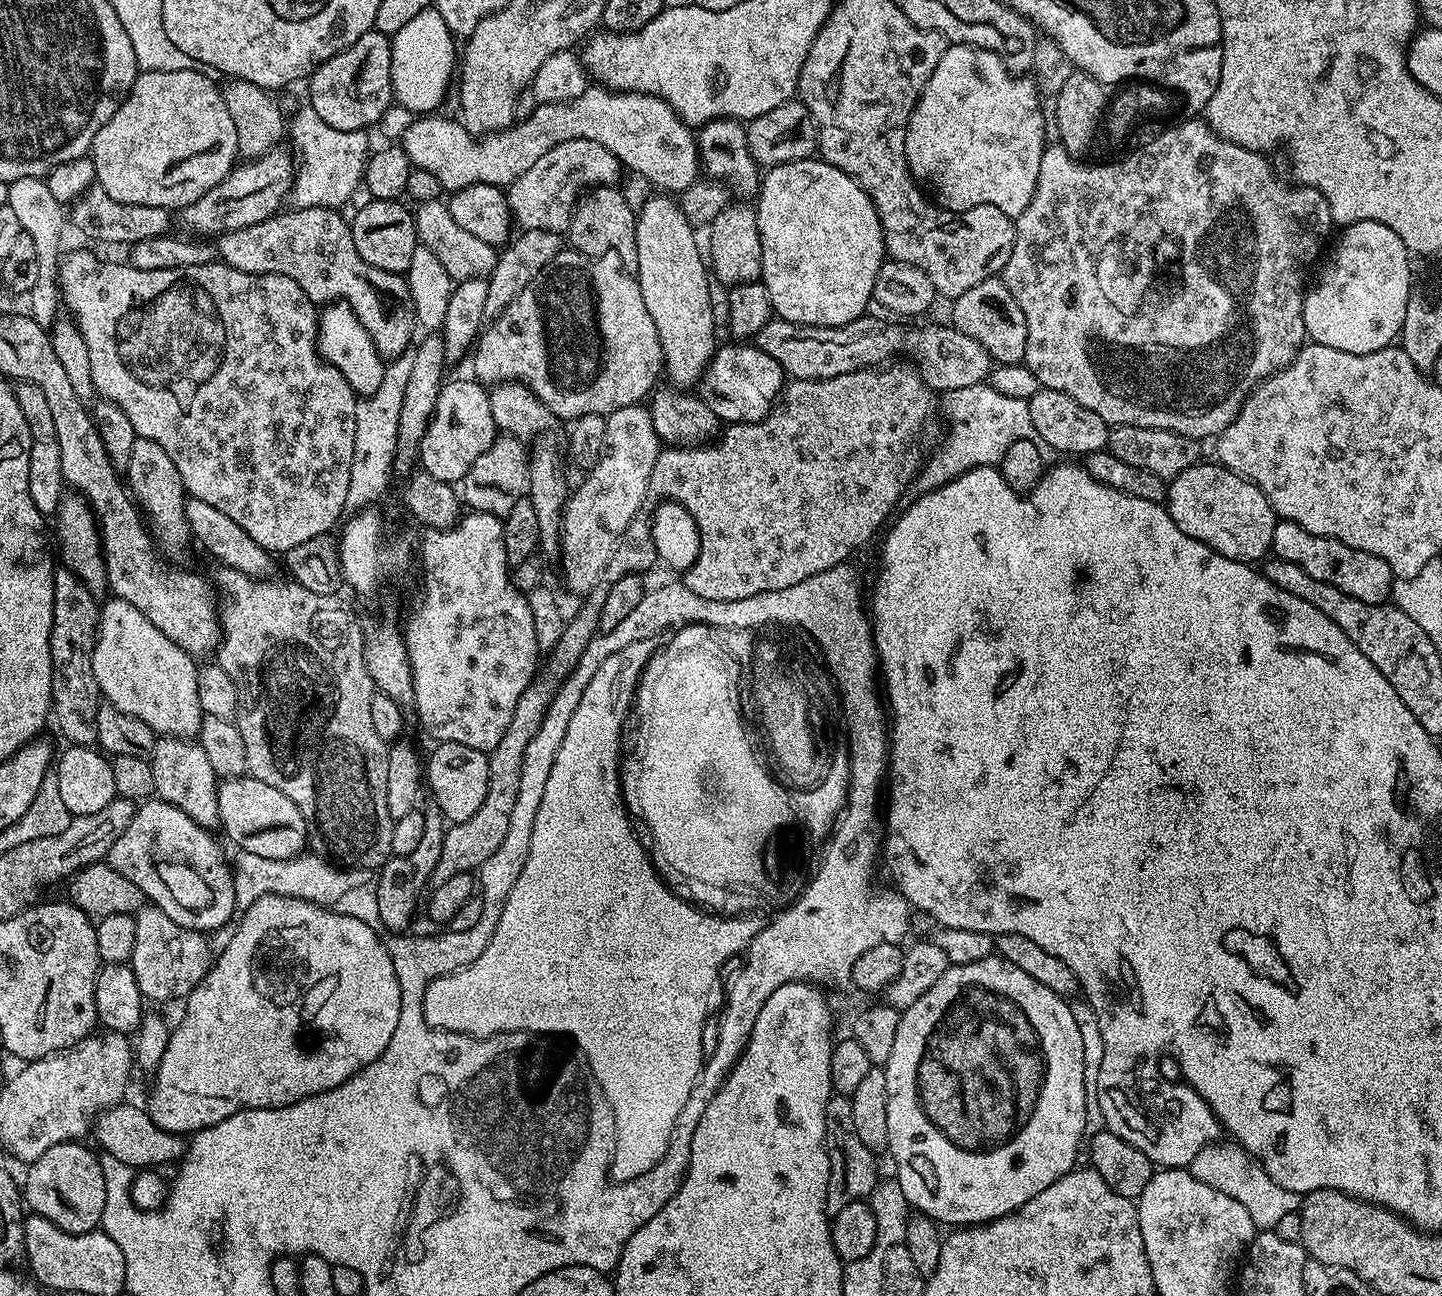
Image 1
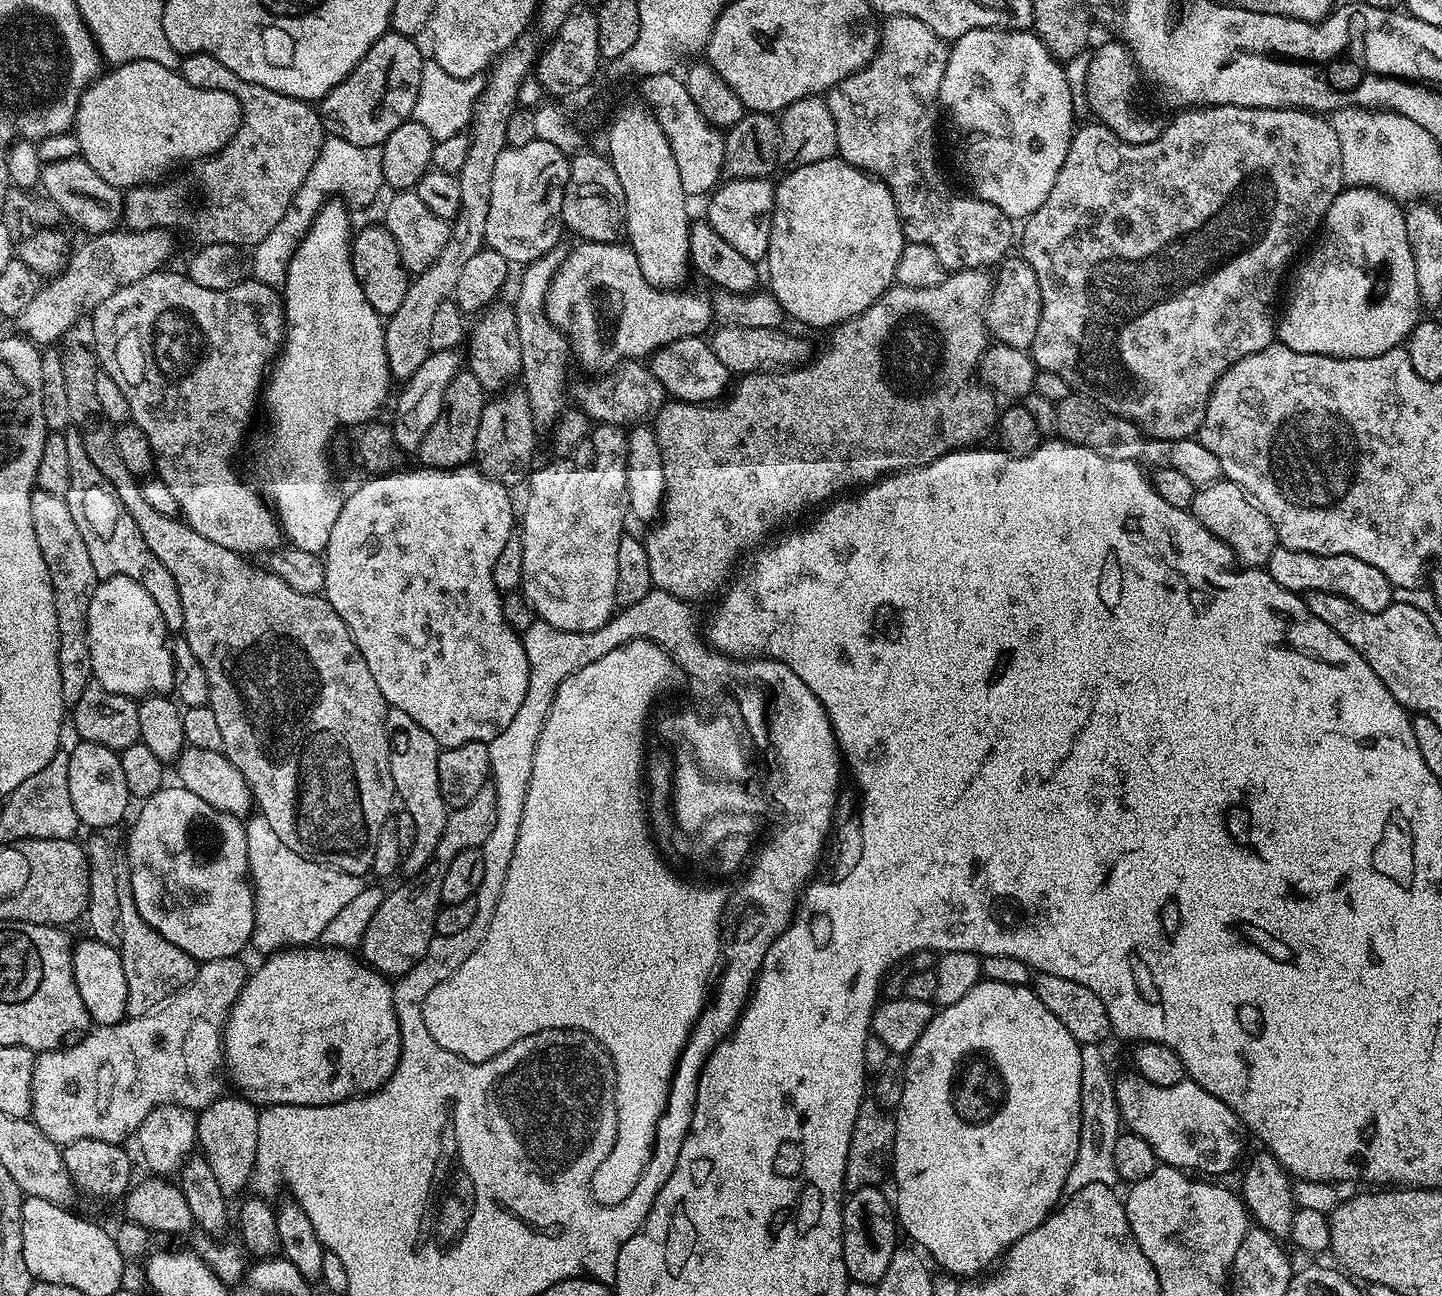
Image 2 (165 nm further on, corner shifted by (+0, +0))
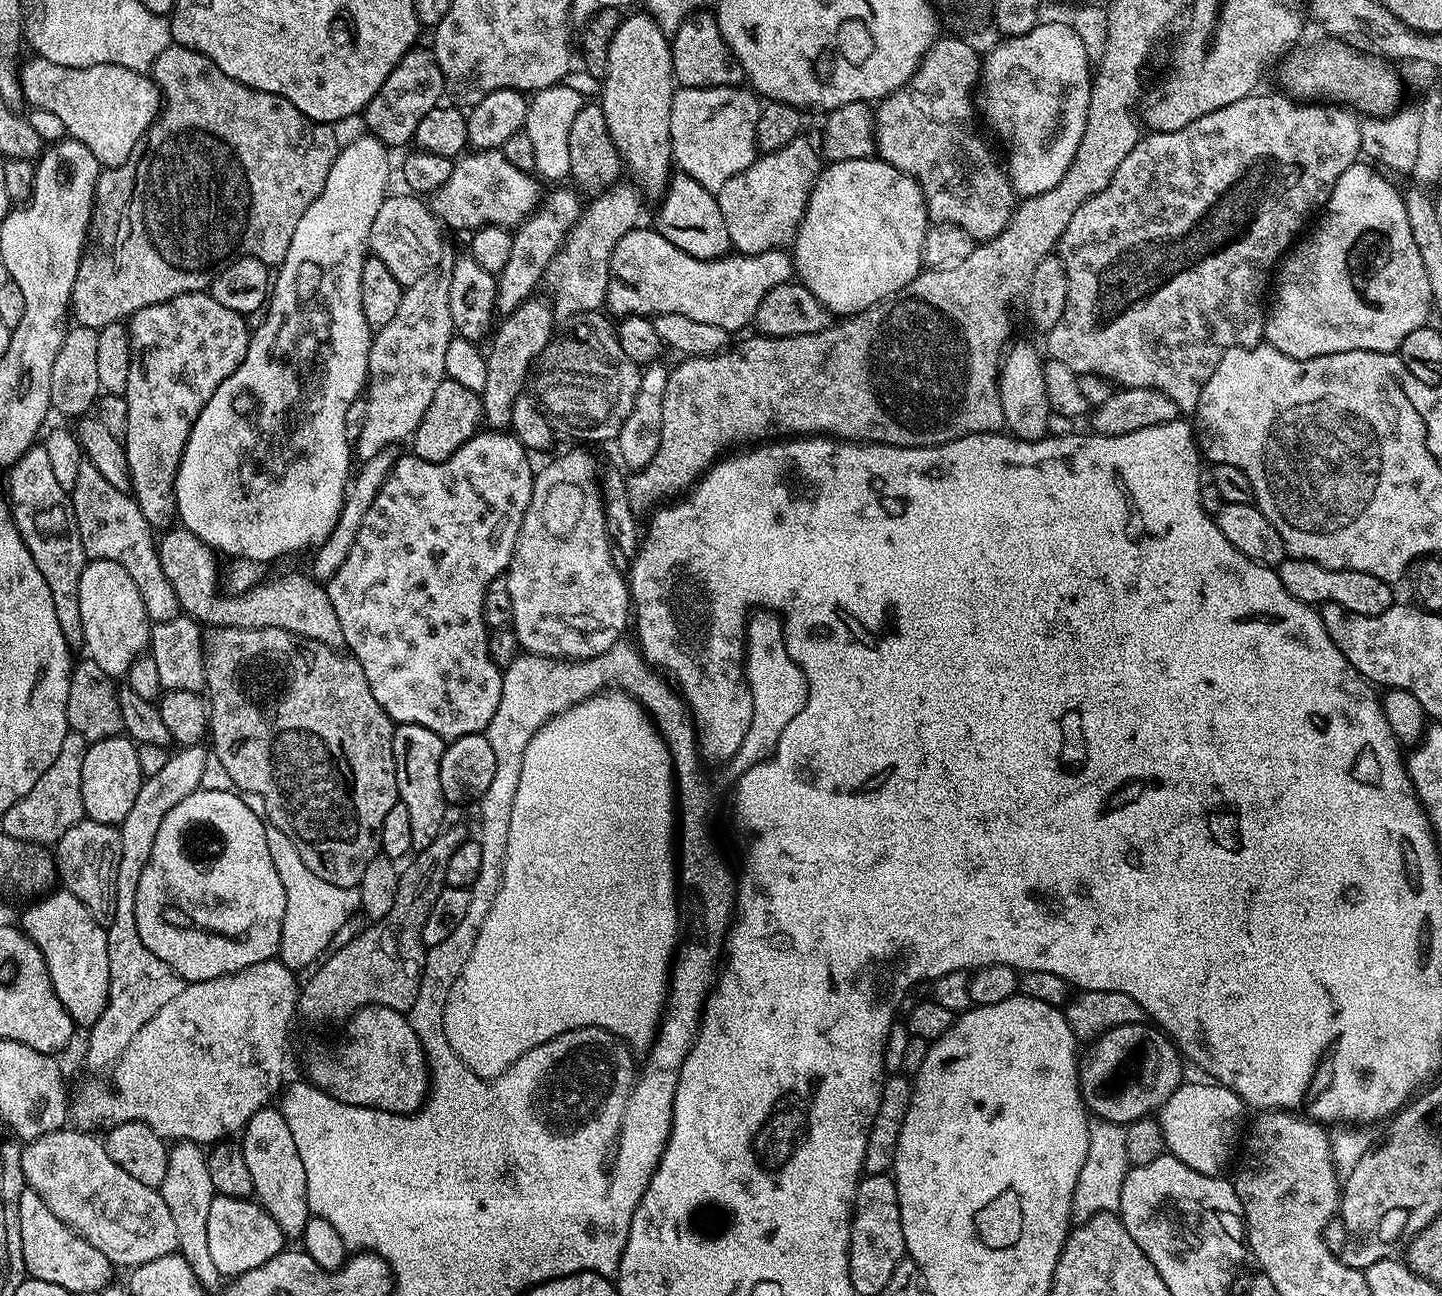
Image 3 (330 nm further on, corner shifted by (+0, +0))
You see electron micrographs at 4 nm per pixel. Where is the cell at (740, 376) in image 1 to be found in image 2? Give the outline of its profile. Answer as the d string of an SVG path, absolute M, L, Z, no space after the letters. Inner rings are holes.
M704 336L678 338L678 342L662 346L652 353L650 367L672 400L684 400L688 404L710 404L719 401L730 388L730 371Z

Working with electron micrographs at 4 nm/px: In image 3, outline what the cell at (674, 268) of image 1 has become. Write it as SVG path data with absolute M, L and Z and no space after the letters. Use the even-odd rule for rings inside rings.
M640 10L633 16L625 15L610 42L608 69L602 78L604 93L598 103L606 114L606 126L610 126L610 138L618 150L623 167L645 197L659 198L664 195L668 181L674 172L672 139L670 138L670 106L678 87L672 74L672 46L669 37L647 11Z

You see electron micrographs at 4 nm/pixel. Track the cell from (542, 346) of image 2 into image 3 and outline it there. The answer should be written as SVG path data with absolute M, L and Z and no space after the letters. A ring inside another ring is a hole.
M617 182L605 188L595 197L592 205L580 213L580 221L564 239L560 253L554 257L546 271L546 284L552 287L550 303L557 317L571 318L583 312L599 312L605 307L608 298L610 279L610 258L618 238L631 228L637 227L640 220L640 200L642 193L635 183Z

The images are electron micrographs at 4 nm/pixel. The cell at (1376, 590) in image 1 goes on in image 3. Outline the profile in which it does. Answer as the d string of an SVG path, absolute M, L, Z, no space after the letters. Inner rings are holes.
M1286 558L1278 565L1282 586L1294 598L1303 604L1319 606L1321 604L1337 604L1354 614L1377 616L1391 608L1394 603L1393 585L1387 584L1382 578L1374 578L1374 574L1362 574L1349 568L1324 568L1313 560Z

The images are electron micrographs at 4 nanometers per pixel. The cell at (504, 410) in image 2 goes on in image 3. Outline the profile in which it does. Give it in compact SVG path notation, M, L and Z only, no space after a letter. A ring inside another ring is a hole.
M536 299L523 300L518 310L503 317L491 333L492 345L488 352L486 348L486 386L480 393L480 400L484 403L484 420L489 429L504 430L511 425L516 397L525 391L537 356L554 339L554 309L547 299Z

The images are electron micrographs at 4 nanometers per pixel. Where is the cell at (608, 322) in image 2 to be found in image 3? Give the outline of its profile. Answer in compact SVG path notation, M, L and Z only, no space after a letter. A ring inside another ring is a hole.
M655 227L631 228L622 238L618 238L618 246L614 246L614 254L610 258L610 279L608 279L608 298L606 308L613 317L646 316L655 318L666 314L682 314L697 322L720 326L729 334L735 334L739 328L753 323L770 290L779 284L787 284L793 279L794 265L787 251L774 248L769 252L741 256L729 254L716 260L703 260L686 254L686 250L678 250L674 242L665 238L663 232Z

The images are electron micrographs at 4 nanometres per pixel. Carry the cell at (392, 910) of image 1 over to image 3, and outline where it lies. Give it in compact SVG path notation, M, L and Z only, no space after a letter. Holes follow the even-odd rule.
M396 724L392 729L394 742L394 762L398 778L399 803L410 810L410 842L416 852L426 850L434 838L438 838L446 827L444 808L446 801L442 794L442 754L446 747L444 737L426 730L426 726L417 724Z

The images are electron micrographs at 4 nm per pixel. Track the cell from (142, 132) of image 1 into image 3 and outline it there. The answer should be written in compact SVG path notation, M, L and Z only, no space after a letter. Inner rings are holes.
M37 55L31 59L25 59L19 65L25 101L32 108L58 114L68 136L82 142L105 169L118 167L126 161L135 144L147 134L160 115L160 87L151 75L113 64L71 68L58 66Z

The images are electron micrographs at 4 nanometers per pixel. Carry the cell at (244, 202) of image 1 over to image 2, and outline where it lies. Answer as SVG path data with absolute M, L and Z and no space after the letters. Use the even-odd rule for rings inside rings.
M167 228L141 232L113 230L89 235L85 239L88 241L69 255L64 271L49 279L45 288L44 285L37 287L34 299L27 304L26 310L14 318L15 331L38 346L55 345L52 343L55 340L57 343L78 318L89 310L95 310L106 298L110 298L110 294L122 290L122 286L130 286L130 282L138 282L161 271L172 256L172 236Z

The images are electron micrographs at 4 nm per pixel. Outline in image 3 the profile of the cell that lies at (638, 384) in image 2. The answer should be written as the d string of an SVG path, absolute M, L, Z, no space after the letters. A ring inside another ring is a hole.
M603 311L583 312L571 317L570 324L572 332L565 336L557 335L537 356L534 375L530 380L531 391L545 413L557 425L565 424L578 439L615 441L616 435L622 430L622 422L626 422L626 418L632 413L640 385L641 369L633 360L626 358L616 337L613 321Z

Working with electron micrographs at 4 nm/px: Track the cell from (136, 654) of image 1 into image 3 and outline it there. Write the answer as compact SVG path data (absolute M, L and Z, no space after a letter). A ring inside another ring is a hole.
M89 559L82 570L82 582L78 582L78 607L82 610L83 647L88 648L87 659L98 662L98 666L102 666L102 670L106 670L108 676L123 677L128 667L139 656L145 655L150 631L146 606L142 606L142 594L138 594L134 578L130 578L130 574L126 574L126 570L122 570L118 562Z

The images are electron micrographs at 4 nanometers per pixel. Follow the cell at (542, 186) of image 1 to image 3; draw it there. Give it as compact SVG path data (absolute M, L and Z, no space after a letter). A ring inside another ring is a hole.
M499 148L472 150L467 154L461 155L453 163L450 178L446 178L446 182L442 182L442 186L438 191L431 193L430 209L441 225L447 227L449 224L452 228L475 230L483 228L486 224L497 224L512 230L519 226L531 212L535 212L536 205L542 199L539 183L541 184L541 181L532 172L523 172L522 169L511 165Z

